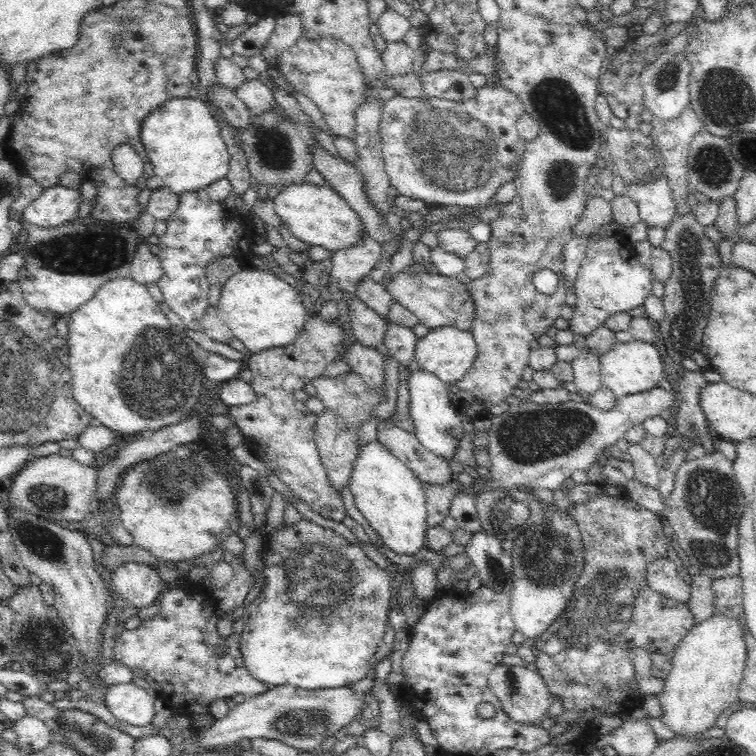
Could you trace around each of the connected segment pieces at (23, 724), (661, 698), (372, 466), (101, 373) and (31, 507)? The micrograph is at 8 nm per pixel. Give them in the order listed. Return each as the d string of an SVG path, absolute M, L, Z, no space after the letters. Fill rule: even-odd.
M26 715L13 724L16 744L24 753L38 753L49 746L51 731L34 716Z
M718 614L693 625L692 630L689 630L676 646L670 672L663 678L662 691L656 695L662 714L653 723L664 726L664 730L660 732L662 736L698 741L699 737L704 737L708 731L715 728L719 716L739 701L739 686L743 679L745 660L743 631L735 618Z
M379 440L367 444L357 455L348 482L357 509L384 546L396 554L414 556L425 546L427 502L421 480L389 452Z
M132 278L113 279L98 289L92 299L66 316L68 334L60 343L72 376L74 402L93 420L123 436L147 435L178 424L192 412L199 400L205 378L202 364L209 352L190 340L184 329L170 324L145 286L132 281Z
M52 454L33 459L12 478L7 489L8 502L28 514L53 521L82 521L95 506L92 505L97 489L97 469L82 464L72 457Z

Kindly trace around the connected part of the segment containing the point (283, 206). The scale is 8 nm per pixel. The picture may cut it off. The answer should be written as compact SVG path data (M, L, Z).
M309 182L285 186L274 196L272 204L276 216L285 224L288 232L310 246L320 246L330 252L352 248L363 233L360 217L332 187L326 185Z

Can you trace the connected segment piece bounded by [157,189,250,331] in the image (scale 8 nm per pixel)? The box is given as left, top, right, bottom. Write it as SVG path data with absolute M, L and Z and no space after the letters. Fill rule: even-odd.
M206 189L179 194L176 212L168 218L166 233L160 237L160 265L162 277L157 284L162 291L164 303L174 311L185 328L202 331L201 322L209 306L210 285L206 282L204 266L218 256L233 256L250 248L250 238L244 236L241 221L233 210L222 208L221 202L210 200Z

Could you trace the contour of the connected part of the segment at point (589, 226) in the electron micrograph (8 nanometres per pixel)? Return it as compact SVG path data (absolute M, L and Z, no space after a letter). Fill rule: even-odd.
M588 197L585 204L585 212L580 222L574 226L574 237L594 235L604 224L614 222L612 209L608 201L600 197Z

